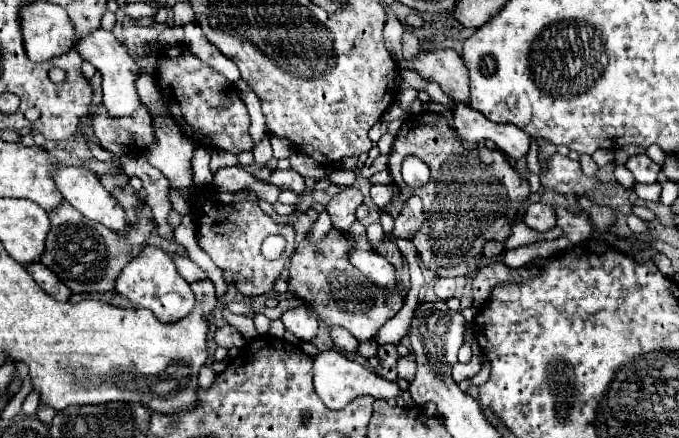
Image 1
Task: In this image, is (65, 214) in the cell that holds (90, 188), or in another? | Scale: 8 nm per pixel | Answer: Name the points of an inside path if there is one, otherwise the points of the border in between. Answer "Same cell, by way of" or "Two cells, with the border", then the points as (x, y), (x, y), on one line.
Two cells, with the border (64, 201), (67, 201), (73, 208), (76, 208), (84, 217), (103, 224), (103, 226), (106, 226), (119, 236), (126, 236), (131, 225)

